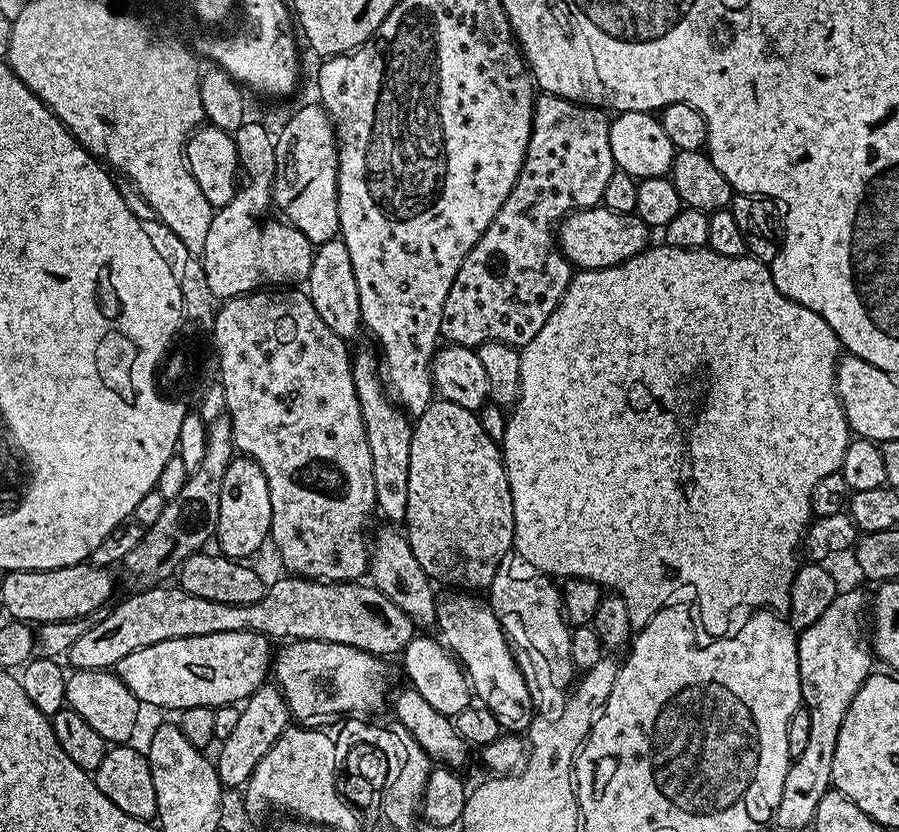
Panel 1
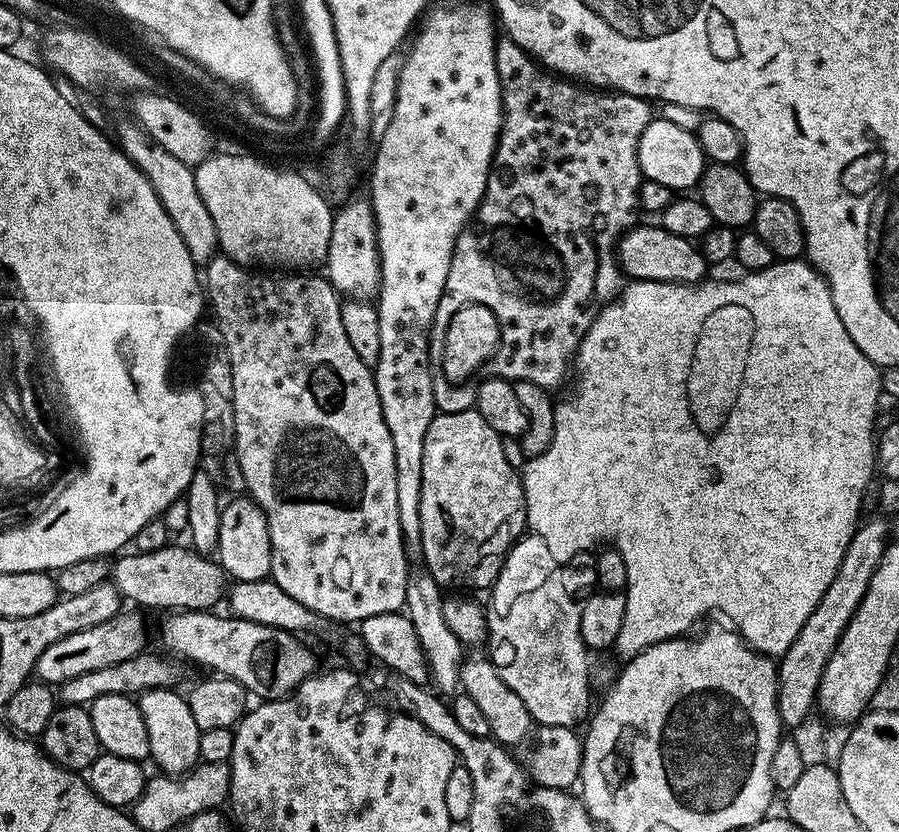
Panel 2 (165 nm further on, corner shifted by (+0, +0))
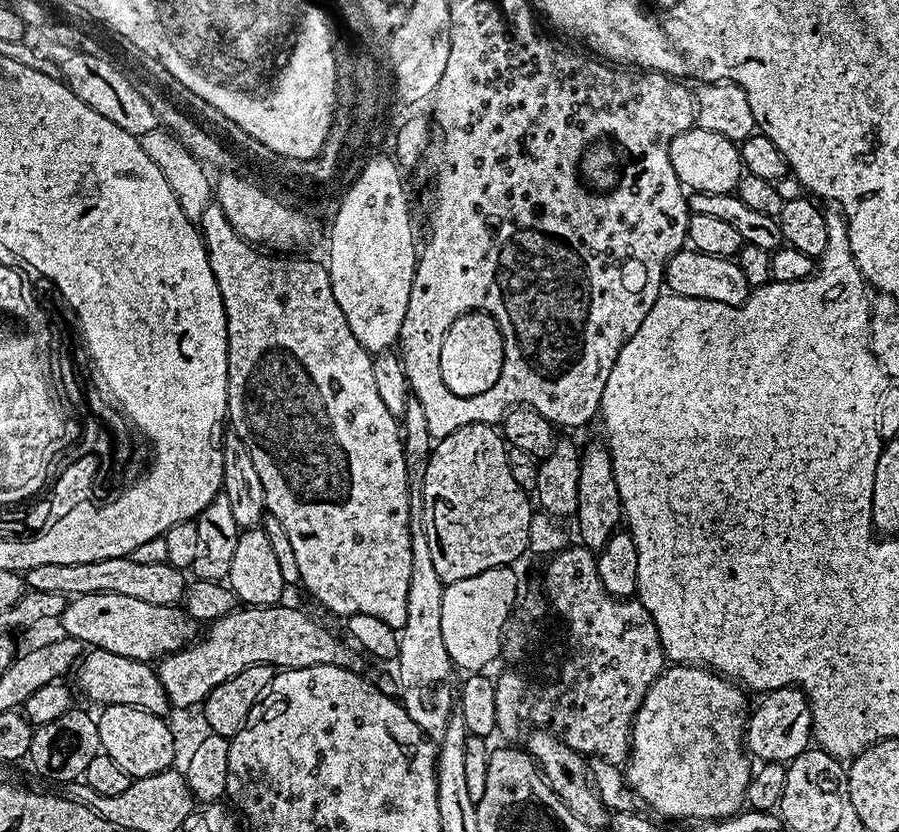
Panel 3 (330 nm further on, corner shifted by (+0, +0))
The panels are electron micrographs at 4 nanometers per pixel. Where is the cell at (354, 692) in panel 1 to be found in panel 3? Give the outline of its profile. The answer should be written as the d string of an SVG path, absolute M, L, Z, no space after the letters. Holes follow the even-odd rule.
M109 592L71 597L58 624L64 627L65 637L79 640L81 645L149 662L188 647L198 636L197 621L191 619L183 607L141 602L138 598L126 598L126 594Z

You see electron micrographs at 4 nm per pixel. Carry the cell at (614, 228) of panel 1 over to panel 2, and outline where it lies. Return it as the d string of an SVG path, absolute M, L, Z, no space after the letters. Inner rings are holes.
M637 223L621 236L616 245L616 259L625 277L650 282L698 284L709 275L710 265L703 251L693 241L670 234L670 230L652 224Z

